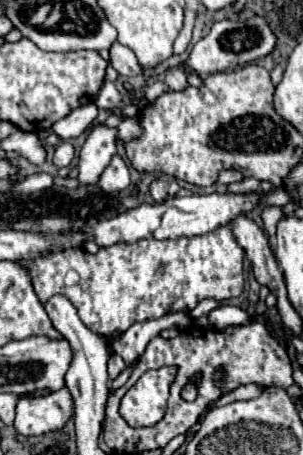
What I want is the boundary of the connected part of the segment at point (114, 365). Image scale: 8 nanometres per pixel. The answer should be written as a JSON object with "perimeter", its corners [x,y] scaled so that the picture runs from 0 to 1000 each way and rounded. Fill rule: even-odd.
{"perimeter":[[[370,778],[363,782],[363,796],[356,796],[356,818],[363,818],[363,835],[376,835],[376,831],[389,831],[389,822],[403,818],[416,809],[416,800],[409,800],[409,791],[389,782],[389,778]]]}

